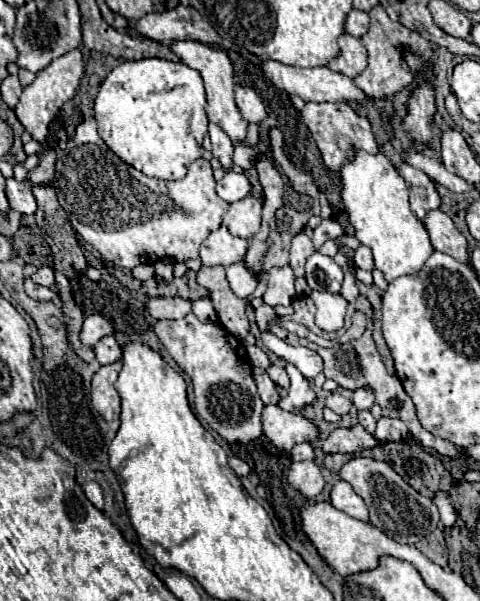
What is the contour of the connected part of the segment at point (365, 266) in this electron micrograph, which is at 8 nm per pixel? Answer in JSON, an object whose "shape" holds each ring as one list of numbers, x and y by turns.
{"shape":[[358,246,354,252,354,264,362,270,372,270,374,262,372,262,372,252,368,246]]}

